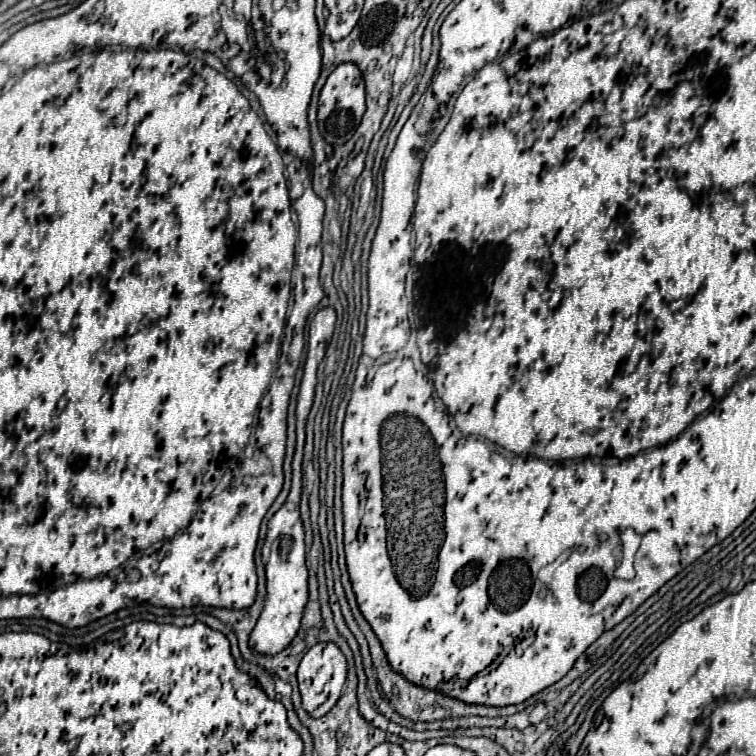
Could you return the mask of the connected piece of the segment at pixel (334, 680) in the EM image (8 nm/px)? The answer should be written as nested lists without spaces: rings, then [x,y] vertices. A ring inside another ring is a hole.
[[[316,643],[310,647],[306,655],[302,657],[302,663],[298,667],[298,685],[300,685],[300,695],[302,695],[302,707],[304,711],[318,719],[324,717],[338,701],[342,695],[342,687],[346,681],[346,659],[342,651],[334,643]],[[310,649],[314,649],[310,653]]]

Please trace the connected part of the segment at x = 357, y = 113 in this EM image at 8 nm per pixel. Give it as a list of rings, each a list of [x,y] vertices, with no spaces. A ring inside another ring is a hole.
[[[342,63],[338,65],[326,79],[322,91],[320,91],[320,105],[318,105],[318,127],[322,137],[330,145],[344,145],[352,133],[358,129],[360,119],[366,111],[364,105],[364,83],[362,73],[354,63]]]

